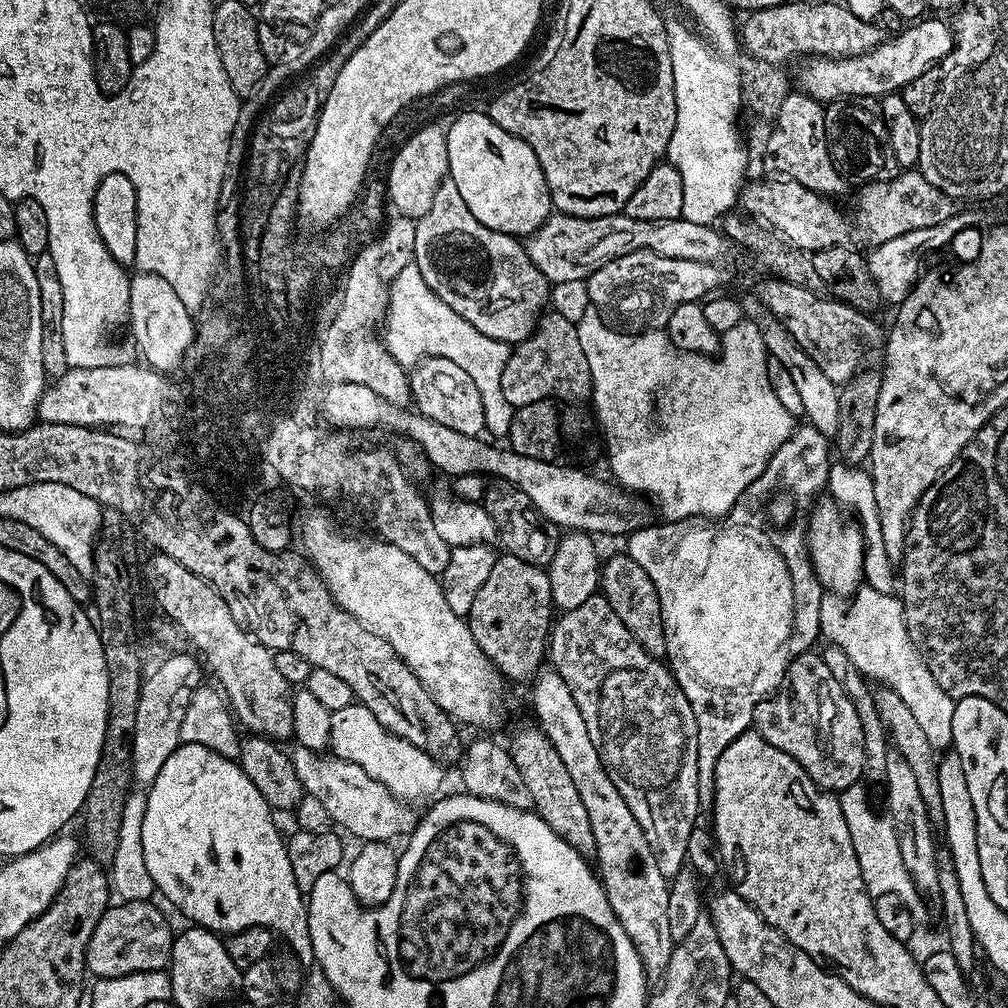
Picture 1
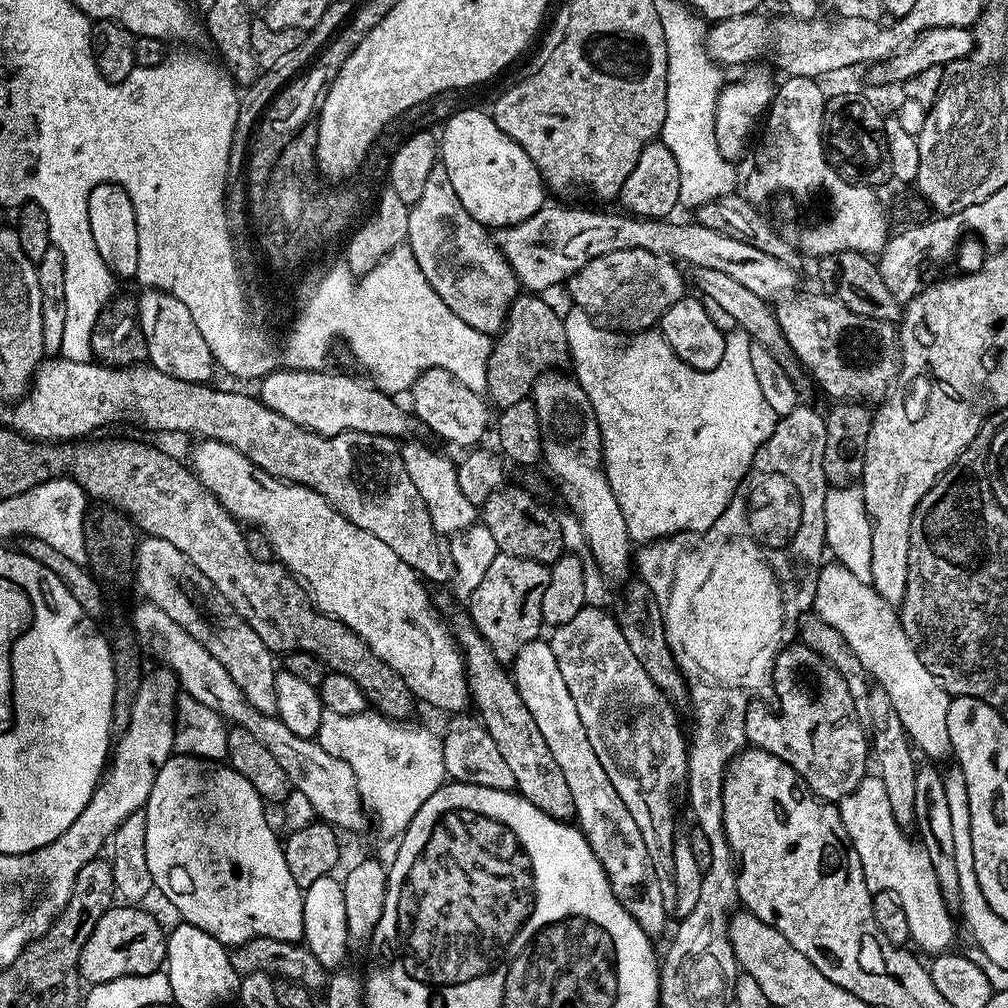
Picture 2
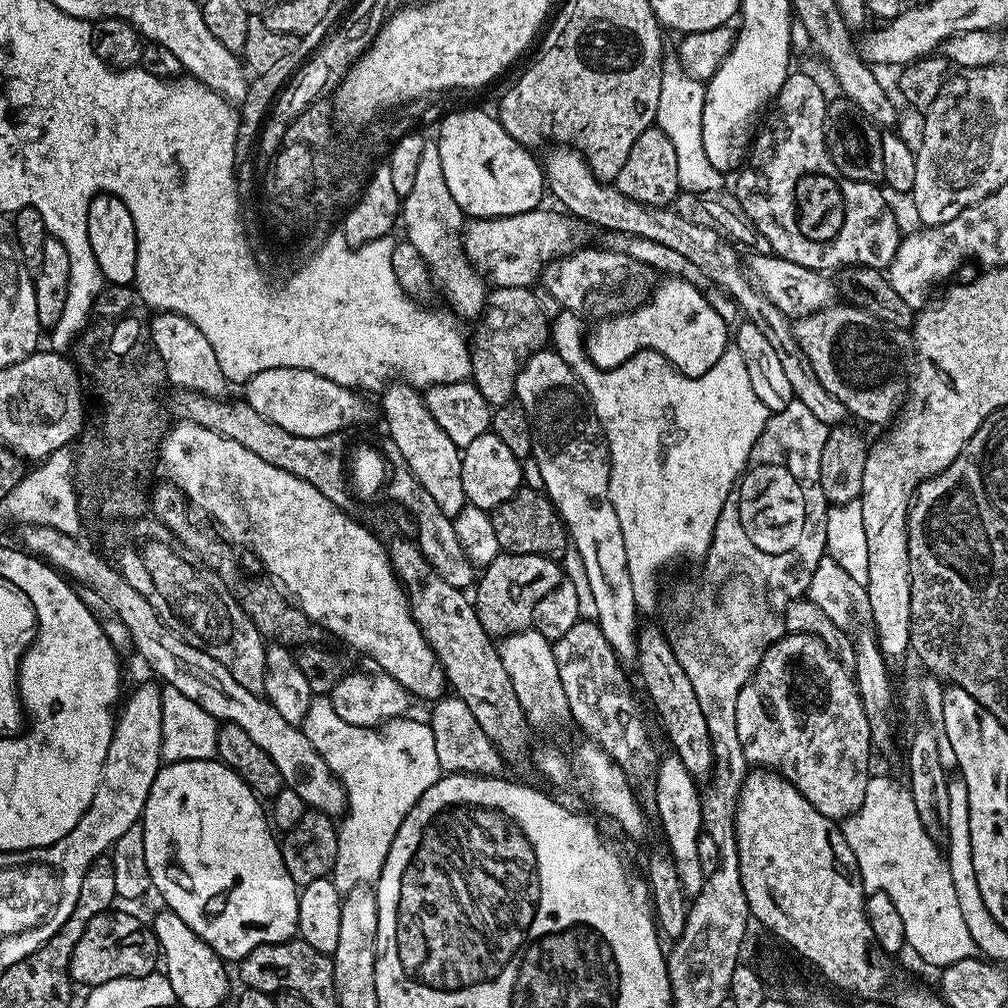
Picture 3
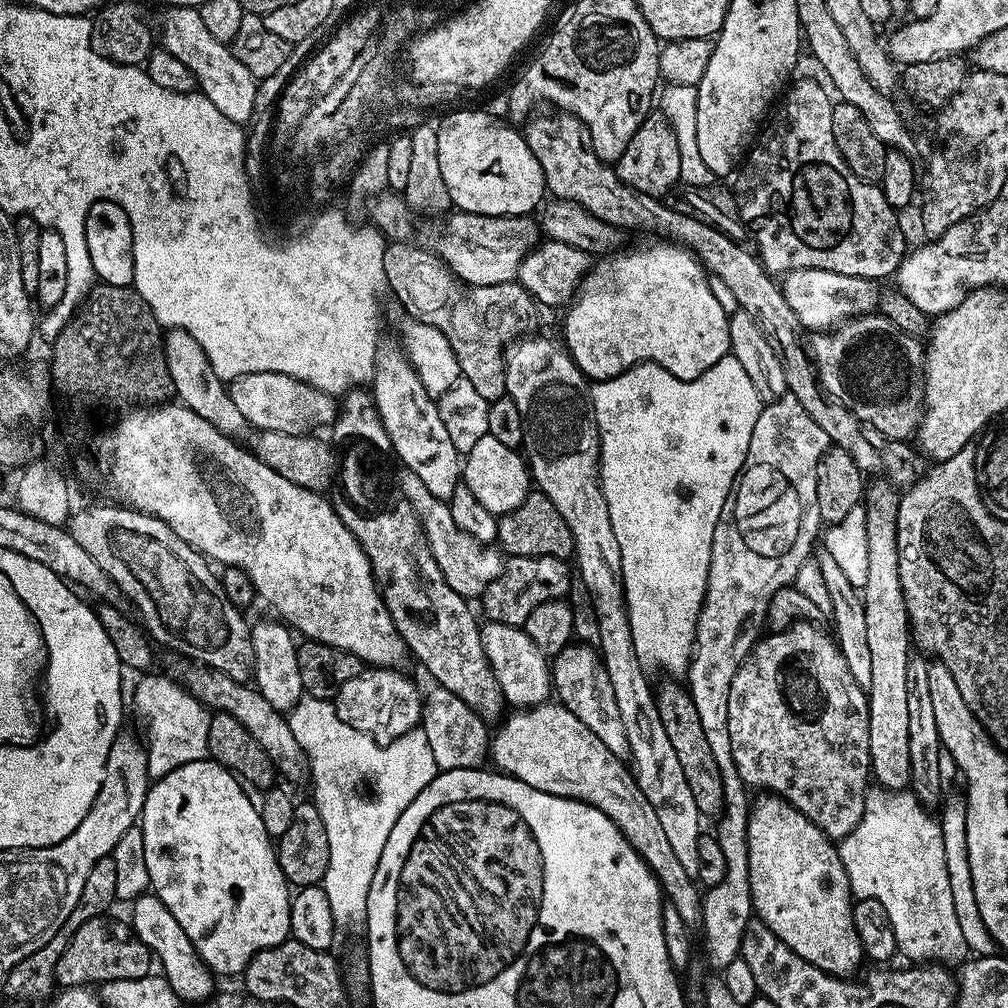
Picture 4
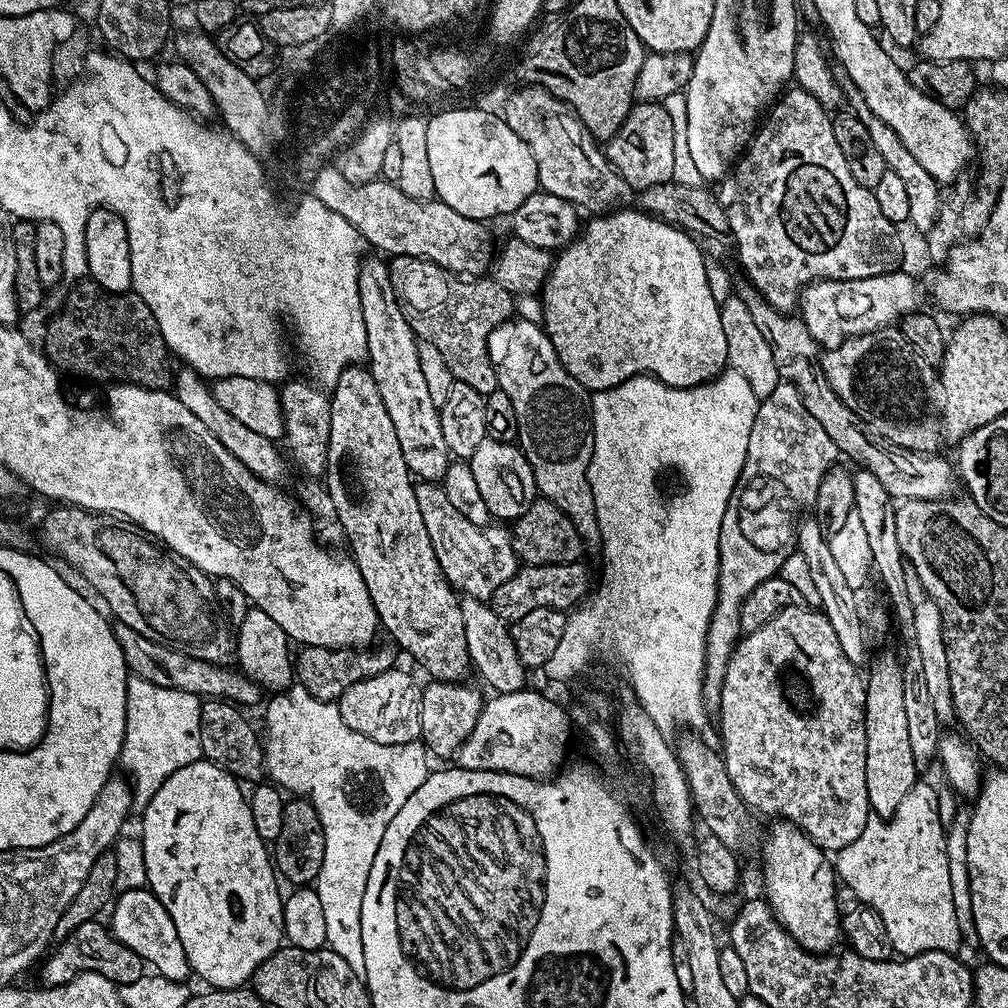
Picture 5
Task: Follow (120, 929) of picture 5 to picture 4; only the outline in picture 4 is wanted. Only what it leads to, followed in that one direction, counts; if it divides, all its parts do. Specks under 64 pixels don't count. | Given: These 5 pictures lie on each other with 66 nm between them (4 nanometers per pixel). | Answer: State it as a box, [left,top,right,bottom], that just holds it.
[130,894,214,1001]

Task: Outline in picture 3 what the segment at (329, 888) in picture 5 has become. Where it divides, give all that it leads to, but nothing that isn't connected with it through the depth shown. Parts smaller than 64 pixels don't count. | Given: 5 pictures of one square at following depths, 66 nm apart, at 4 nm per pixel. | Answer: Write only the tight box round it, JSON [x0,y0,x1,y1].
[302,696,442,894]

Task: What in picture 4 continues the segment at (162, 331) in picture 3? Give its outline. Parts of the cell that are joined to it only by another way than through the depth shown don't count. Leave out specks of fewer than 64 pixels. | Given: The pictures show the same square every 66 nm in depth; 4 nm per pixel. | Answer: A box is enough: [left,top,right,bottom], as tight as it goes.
[164,328,250,438]

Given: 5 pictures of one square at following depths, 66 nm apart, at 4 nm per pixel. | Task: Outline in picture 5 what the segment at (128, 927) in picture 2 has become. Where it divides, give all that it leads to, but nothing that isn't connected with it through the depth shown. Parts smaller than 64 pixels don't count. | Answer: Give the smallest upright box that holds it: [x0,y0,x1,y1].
[39,919,146,987]

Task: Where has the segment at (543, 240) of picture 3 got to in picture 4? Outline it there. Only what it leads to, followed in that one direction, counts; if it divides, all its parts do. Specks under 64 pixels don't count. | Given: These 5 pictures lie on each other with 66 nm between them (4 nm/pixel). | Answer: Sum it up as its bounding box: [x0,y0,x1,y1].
[434,210,540,288]

